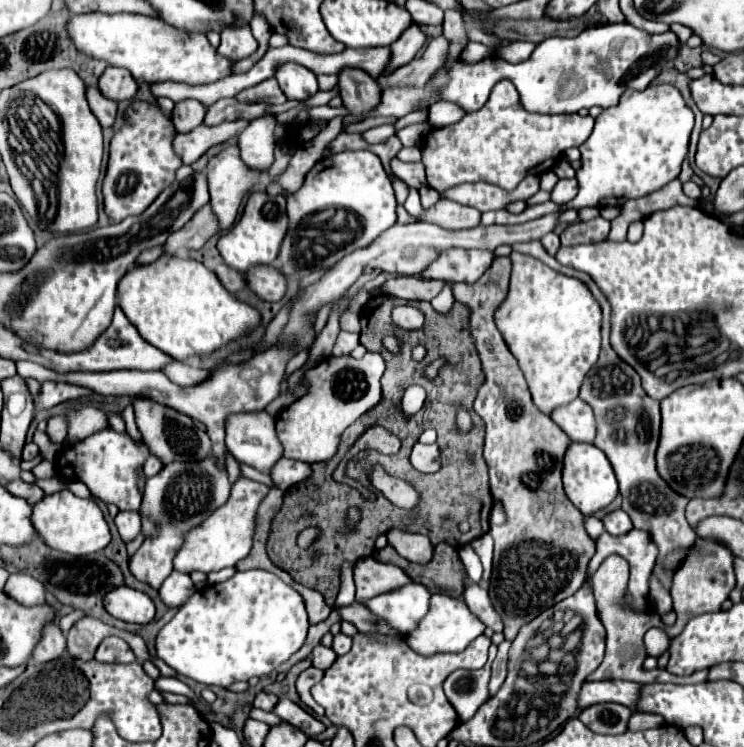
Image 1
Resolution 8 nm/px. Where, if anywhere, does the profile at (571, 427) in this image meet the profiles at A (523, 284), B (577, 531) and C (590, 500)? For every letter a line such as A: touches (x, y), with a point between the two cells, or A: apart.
A: touches (562, 405)
B: touches (559, 427)
C: touches (581, 442)

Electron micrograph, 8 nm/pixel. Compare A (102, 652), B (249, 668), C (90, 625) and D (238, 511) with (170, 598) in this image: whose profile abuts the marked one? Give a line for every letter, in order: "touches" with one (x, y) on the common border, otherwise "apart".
A: apart
B: touches (188, 599)
C: apart
D: touches (181, 571)

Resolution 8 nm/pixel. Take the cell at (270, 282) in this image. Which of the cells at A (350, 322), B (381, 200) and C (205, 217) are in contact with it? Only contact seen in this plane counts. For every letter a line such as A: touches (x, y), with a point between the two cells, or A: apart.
A: apart
B: touches (281, 272)
C: apart

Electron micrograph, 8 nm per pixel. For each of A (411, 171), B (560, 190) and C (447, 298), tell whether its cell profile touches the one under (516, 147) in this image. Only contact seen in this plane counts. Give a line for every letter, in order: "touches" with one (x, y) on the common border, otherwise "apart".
A: touches (425, 173)
B: apart
C: apart

